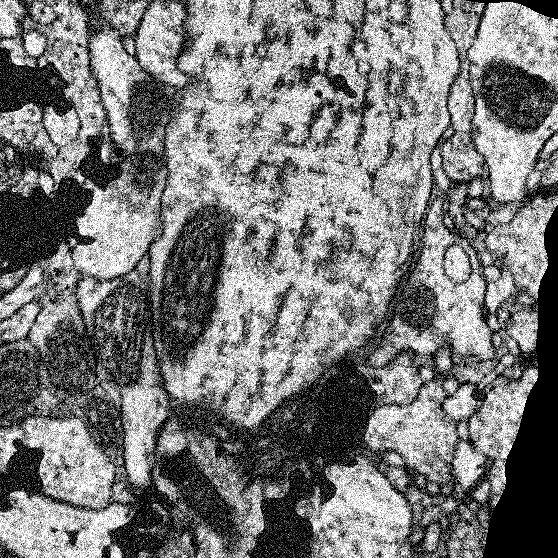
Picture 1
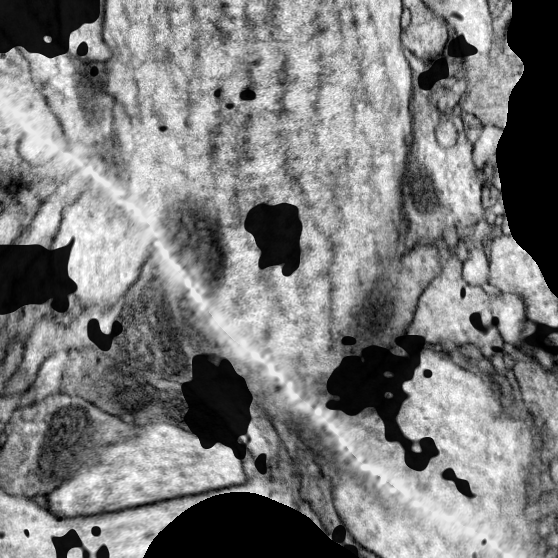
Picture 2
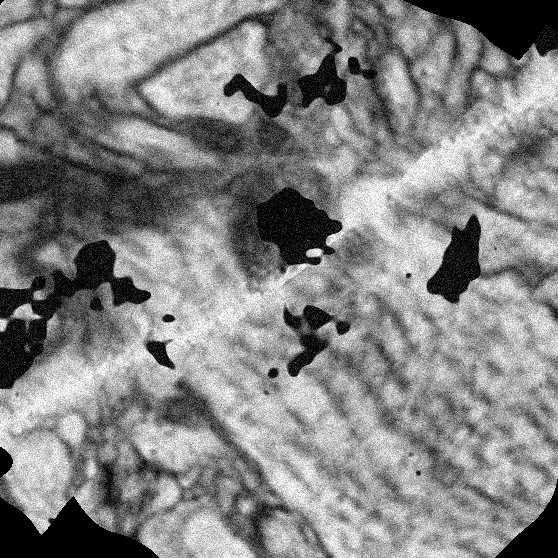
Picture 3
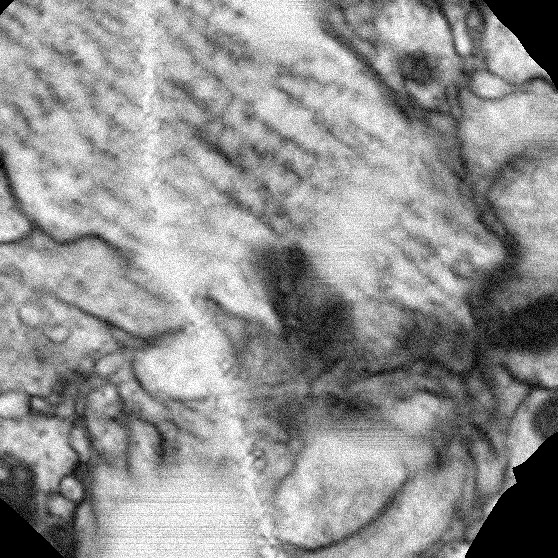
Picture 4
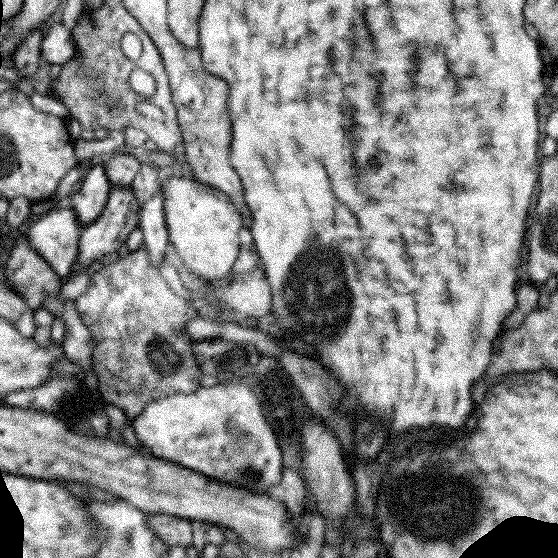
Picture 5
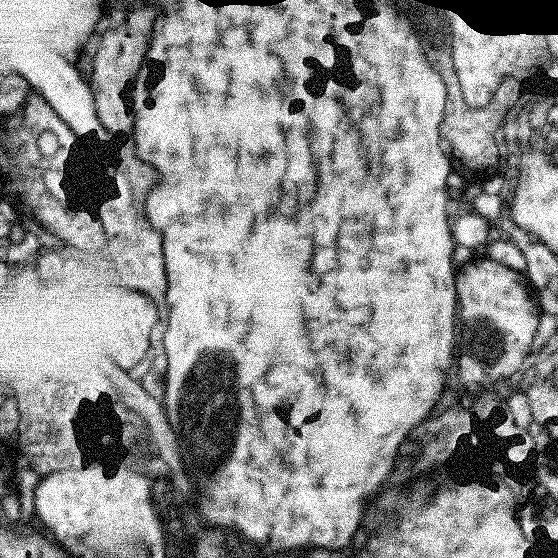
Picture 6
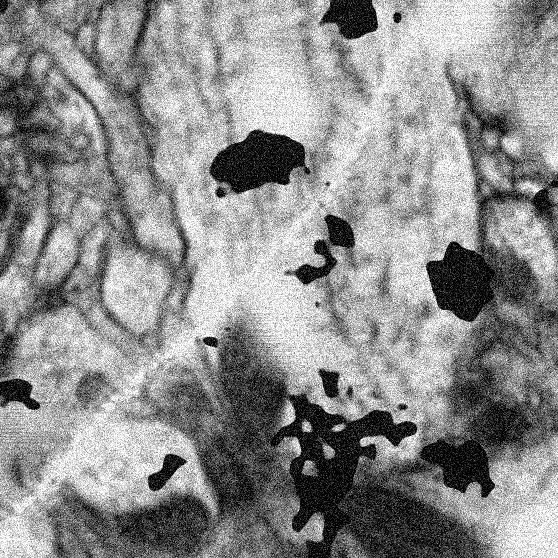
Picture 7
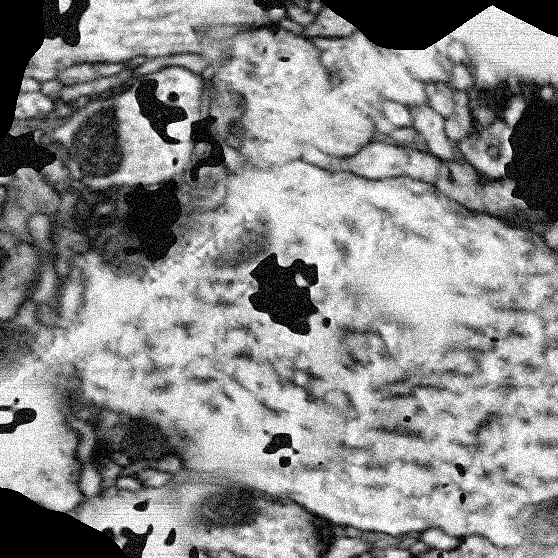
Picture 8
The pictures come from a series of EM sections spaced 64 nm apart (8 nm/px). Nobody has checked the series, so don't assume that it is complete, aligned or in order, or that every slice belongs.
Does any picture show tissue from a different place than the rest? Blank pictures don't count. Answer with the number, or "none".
none

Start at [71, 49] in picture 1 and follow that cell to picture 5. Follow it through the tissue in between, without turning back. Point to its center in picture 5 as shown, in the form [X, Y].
[96, 87]

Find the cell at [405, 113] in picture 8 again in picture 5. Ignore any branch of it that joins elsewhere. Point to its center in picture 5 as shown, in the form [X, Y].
[152, 214]

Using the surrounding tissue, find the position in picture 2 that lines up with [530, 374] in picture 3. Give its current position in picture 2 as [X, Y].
[151, 0]

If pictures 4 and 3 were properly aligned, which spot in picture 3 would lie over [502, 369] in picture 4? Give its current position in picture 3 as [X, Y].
[23, 139]

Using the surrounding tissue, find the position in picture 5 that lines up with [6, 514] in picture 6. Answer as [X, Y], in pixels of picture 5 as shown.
[104, 445]

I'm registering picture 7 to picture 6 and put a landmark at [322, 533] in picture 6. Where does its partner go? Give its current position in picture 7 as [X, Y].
[381, 448]

